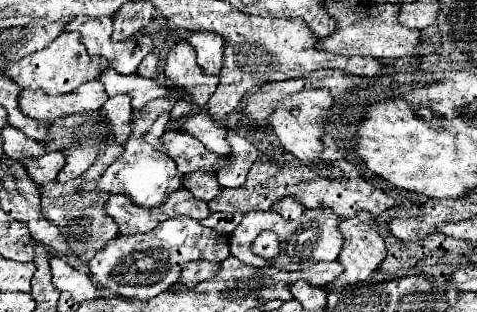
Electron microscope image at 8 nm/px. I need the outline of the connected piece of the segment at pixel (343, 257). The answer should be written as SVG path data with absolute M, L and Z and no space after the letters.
M359 212L357 216L349 218L349 220L341 220L341 222L339 222L339 232L341 232L343 238L345 238L343 250L341 250L341 254L339 254L339 258L337 258L337 262L343 266L343 274L341 274L337 280L333 280L333 282L329 282L329 284L325 286L327 292L341 290L341 288L345 288L345 286L353 286L353 284L365 282L365 280L379 268L379 264L383 262L385 252L387 252L387 250L385 250L385 242L383 242L383 238L379 236L379 232L377 232L377 228L375 228L375 224L373 224L373 216L369 216L369 214L365 214L365 212Z

